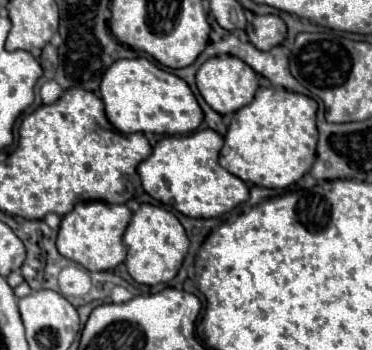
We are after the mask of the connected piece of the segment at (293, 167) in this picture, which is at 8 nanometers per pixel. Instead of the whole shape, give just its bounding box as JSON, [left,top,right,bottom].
[220,88,316,188]

